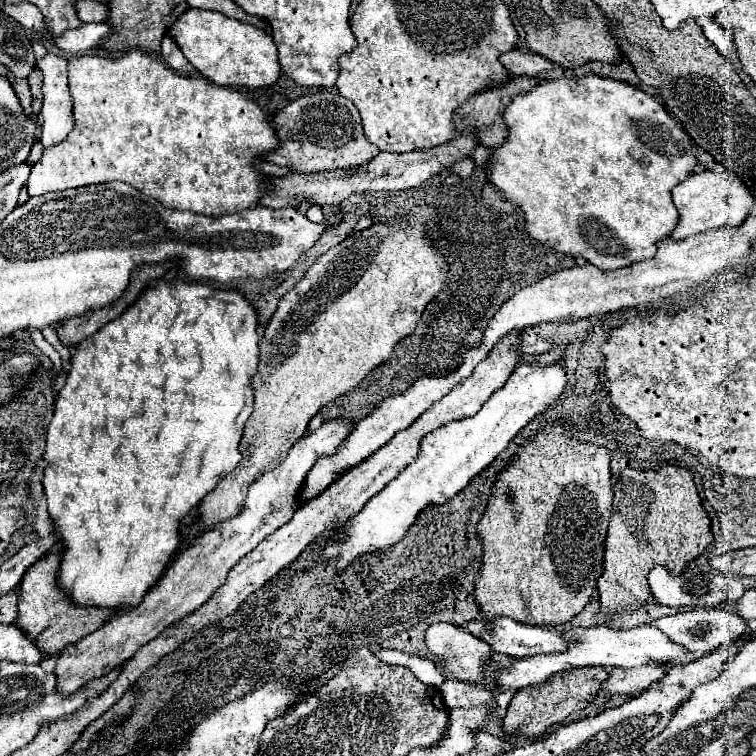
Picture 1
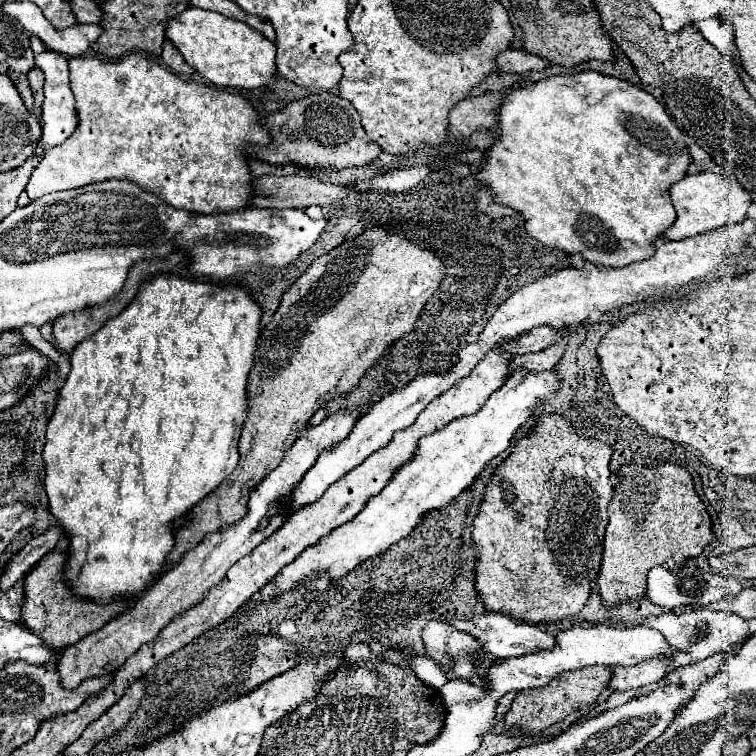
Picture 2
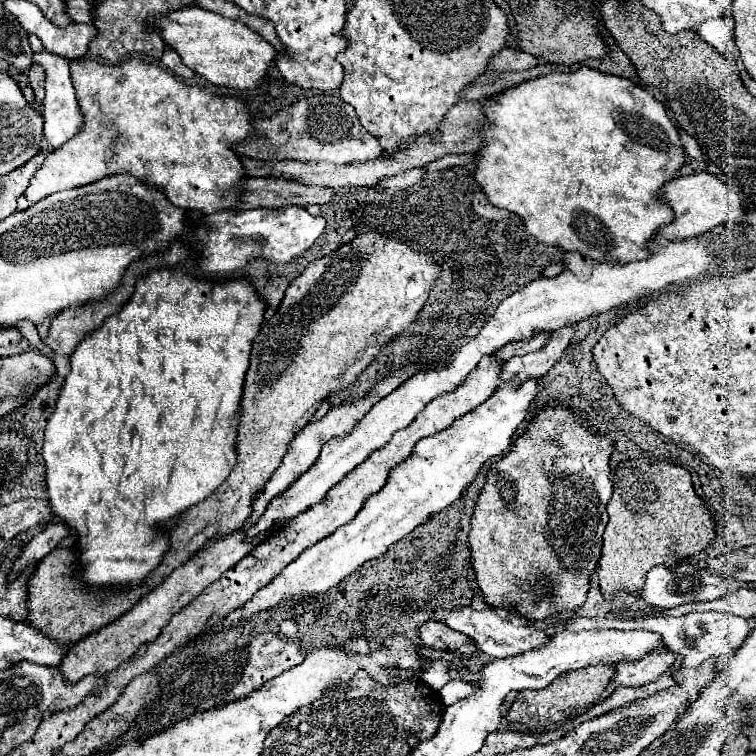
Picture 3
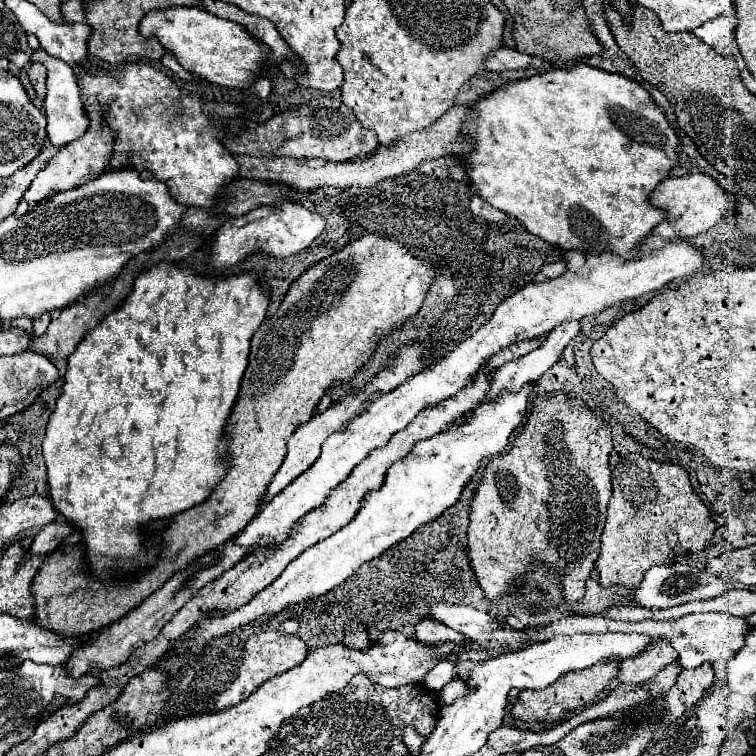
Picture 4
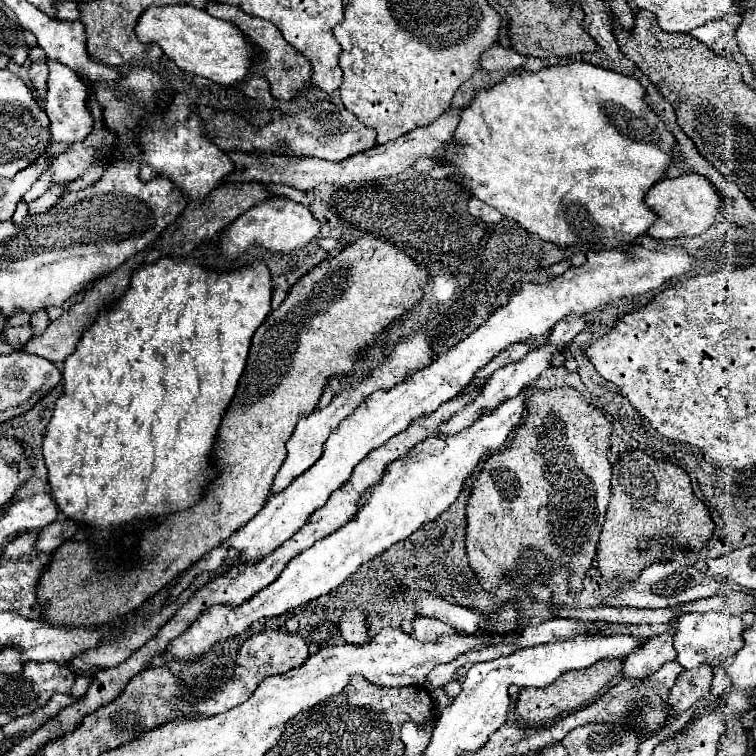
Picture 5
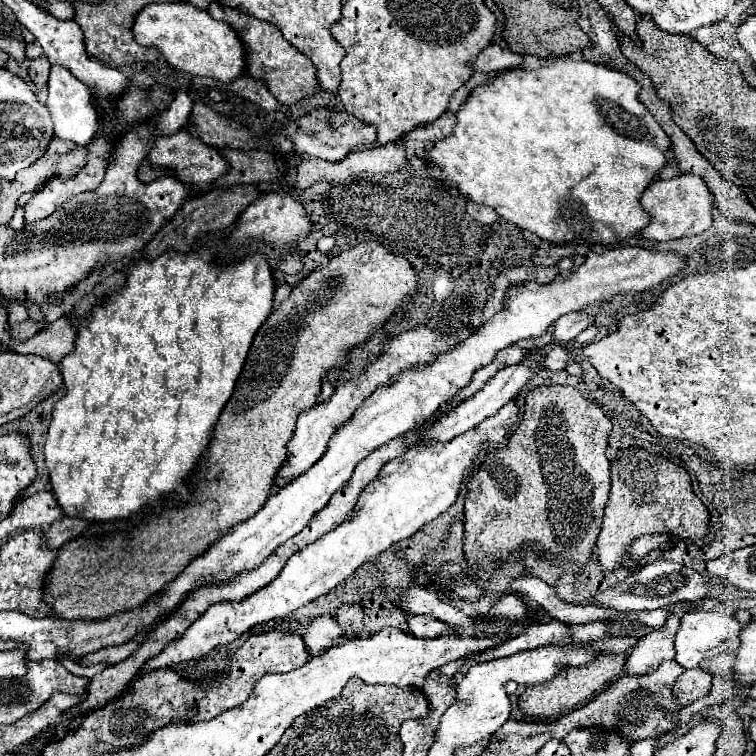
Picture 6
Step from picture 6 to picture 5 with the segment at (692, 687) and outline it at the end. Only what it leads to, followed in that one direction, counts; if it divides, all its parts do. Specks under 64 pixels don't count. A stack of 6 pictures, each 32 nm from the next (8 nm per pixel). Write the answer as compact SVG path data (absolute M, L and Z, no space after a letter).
M700 666L696 670L684 670L670 692L672 710L680 714L682 710L690 708L696 700L704 698L710 692L712 684L712 670L708 666Z

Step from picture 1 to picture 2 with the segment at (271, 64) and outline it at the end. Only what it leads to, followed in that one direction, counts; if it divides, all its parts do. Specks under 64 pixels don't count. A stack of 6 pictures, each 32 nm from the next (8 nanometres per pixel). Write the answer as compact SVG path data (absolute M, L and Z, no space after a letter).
M190 6L188 10L176 14L172 20L166 22L164 38L178 48L188 66L192 66L216 86L252 90L266 86L274 80L276 46L244 22Z

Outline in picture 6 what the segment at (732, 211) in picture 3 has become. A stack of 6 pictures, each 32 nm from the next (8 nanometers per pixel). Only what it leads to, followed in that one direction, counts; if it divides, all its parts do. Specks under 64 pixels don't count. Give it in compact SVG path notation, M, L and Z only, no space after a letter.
M682 174L672 180L660 180L652 182L644 194L640 196L644 212L648 212L650 222L646 228L640 230L640 234L652 242L668 242L682 236L694 236L710 228L712 224L712 194L704 180L692 174Z

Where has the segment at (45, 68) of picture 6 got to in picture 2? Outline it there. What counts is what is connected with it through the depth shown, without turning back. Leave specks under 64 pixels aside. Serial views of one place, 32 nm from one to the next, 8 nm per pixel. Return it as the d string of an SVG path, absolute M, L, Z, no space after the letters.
M34 66L30 72L28 72L28 82L30 82L30 88L32 88L32 92L34 92L34 112L38 112L40 110L40 106L42 106L42 98L44 98L44 94L42 94L42 84L44 84L44 74L42 74L42 70L38 68L38 66Z

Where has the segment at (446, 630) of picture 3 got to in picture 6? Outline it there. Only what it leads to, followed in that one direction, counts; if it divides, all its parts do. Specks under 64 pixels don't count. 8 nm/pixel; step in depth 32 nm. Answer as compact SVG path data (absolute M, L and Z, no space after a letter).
M410 616L408 626L410 632L420 638L434 638L438 636L438 632L444 632L448 628L444 622L440 622L434 616Z

